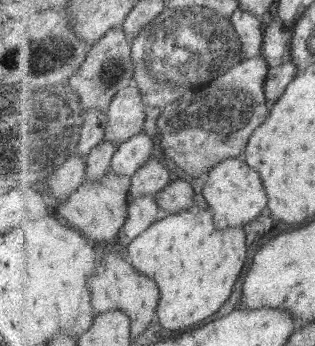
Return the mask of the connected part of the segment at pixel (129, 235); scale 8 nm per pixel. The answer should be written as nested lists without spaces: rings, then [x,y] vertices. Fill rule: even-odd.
[[[151,194],[129,202],[129,217],[123,226],[114,245],[125,248],[139,238],[149,226],[156,223],[163,216],[163,211],[157,206],[157,201]]]

